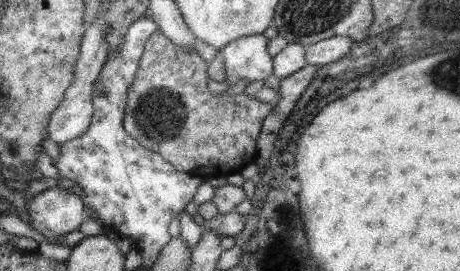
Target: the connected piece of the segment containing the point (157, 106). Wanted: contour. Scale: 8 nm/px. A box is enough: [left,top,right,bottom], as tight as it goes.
[123,28,275,177]

